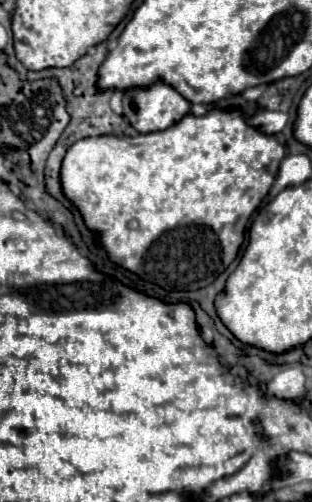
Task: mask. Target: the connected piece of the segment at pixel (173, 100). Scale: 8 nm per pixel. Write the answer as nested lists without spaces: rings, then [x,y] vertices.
[[[155,82],[151,88],[131,88],[123,96],[123,116],[139,132],[159,132],[189,114],[191,104],[171,86]]]

